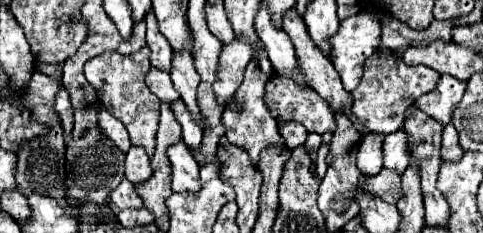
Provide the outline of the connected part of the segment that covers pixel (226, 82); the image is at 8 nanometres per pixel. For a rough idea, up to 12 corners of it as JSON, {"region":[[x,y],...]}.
{"region":[[225,45],[213,93],[221,107],[243,81],[251,47]]}

